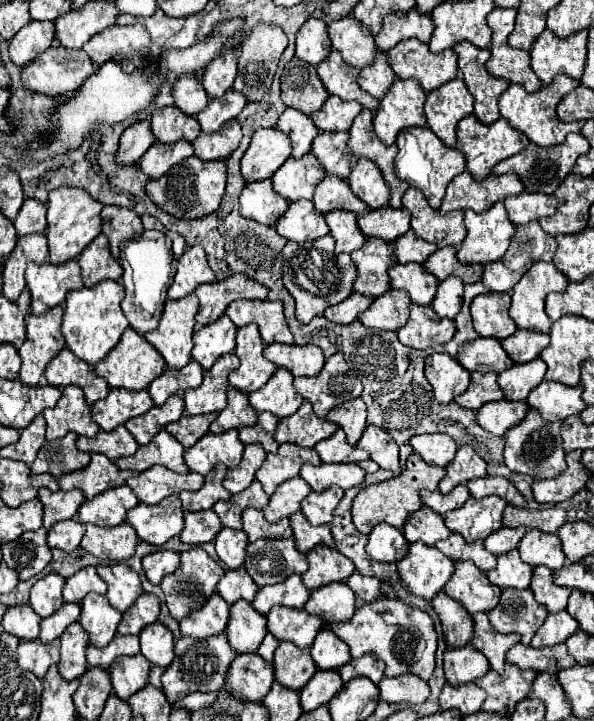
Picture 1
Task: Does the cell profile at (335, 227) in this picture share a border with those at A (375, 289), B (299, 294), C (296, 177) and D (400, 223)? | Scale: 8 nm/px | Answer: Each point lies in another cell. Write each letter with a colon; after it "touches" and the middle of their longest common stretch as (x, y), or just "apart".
A: touches (360, 247)
B: touches (334, 245)
C: apart
D: touches (359, 228)

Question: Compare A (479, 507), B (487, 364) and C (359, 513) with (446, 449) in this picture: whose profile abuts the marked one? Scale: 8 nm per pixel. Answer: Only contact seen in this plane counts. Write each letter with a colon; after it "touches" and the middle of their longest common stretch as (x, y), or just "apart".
A: apart
B: apart
C: touches (425, 460)

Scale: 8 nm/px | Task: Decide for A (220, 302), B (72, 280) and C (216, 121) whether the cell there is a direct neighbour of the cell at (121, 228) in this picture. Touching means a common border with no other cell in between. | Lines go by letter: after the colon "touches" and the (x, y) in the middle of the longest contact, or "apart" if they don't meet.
A: apart
B: apart
C: apart

